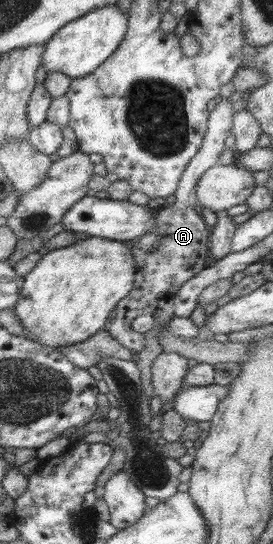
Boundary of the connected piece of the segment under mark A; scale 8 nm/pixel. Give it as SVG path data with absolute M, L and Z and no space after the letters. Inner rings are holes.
M222 99L216 104L213 111L208 113L207 129L201 147L197 153L187 162L177 187L172 195L175 197L174 204L158 207L155 213L156 227L151 231L145 231L137 239L131 239L130 250L135 258L134 286L127 295L120 299L116 306L115 318L105 326L119 346L125 347L131 352L143 351L145 348L144 334L137 333L130 328L130 323L138 315L153 313L162 307L168 299L192 275L199 273L210 260L208 239L210 228L204 223L197 209L196 185L199 177L211 166L217 163L217 159L223 153L225 138L232 134L231 123L233 105L229 99Z

